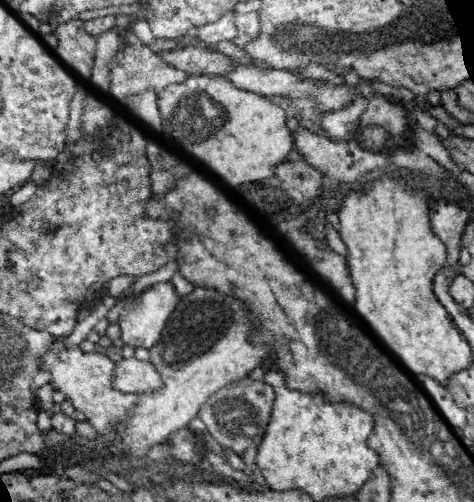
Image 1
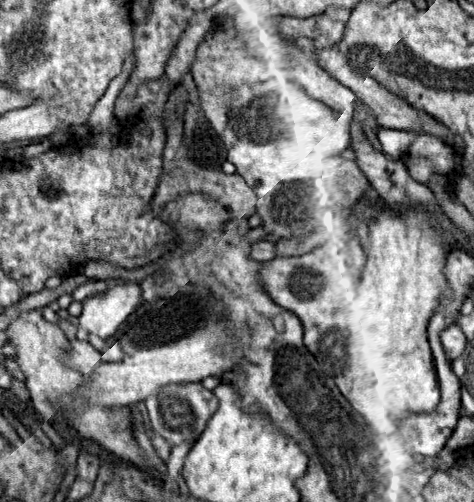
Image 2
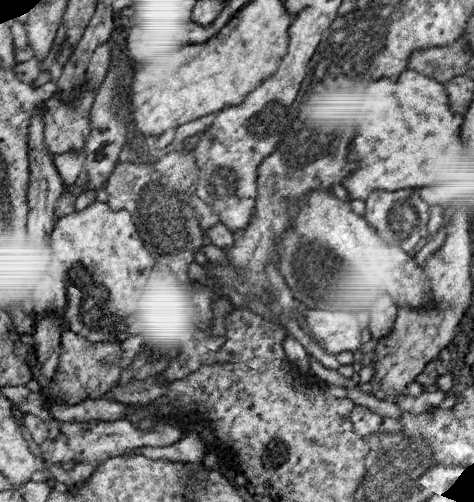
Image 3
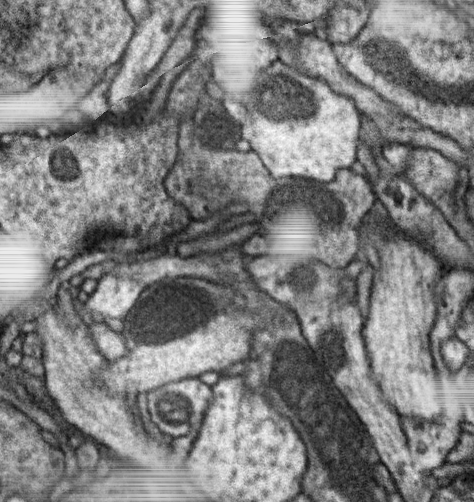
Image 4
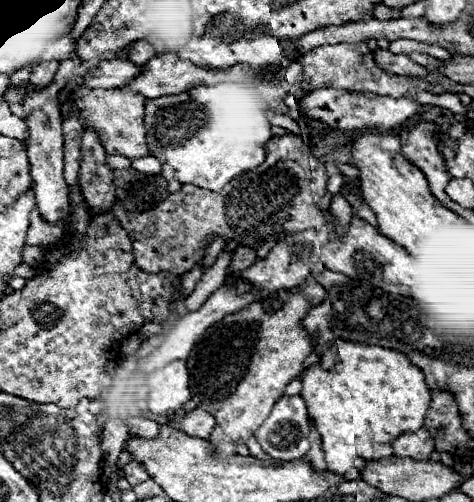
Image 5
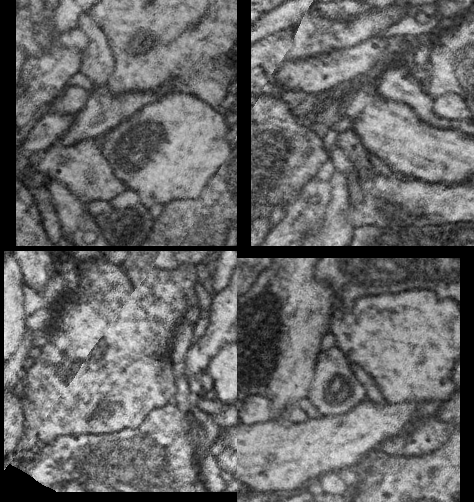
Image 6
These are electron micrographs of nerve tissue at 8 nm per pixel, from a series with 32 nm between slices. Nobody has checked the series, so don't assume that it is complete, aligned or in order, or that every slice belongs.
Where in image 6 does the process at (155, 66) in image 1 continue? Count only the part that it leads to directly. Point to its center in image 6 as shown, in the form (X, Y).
(73, 165)

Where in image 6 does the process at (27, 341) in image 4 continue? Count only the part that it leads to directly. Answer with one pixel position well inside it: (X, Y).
(229, 460)

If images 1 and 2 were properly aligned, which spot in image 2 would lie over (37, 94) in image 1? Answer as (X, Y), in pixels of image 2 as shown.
(83, 60)

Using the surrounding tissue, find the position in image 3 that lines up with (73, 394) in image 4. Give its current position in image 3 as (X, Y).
(444, 313)

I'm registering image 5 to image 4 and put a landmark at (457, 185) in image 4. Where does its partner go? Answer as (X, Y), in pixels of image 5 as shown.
(360, 58)

